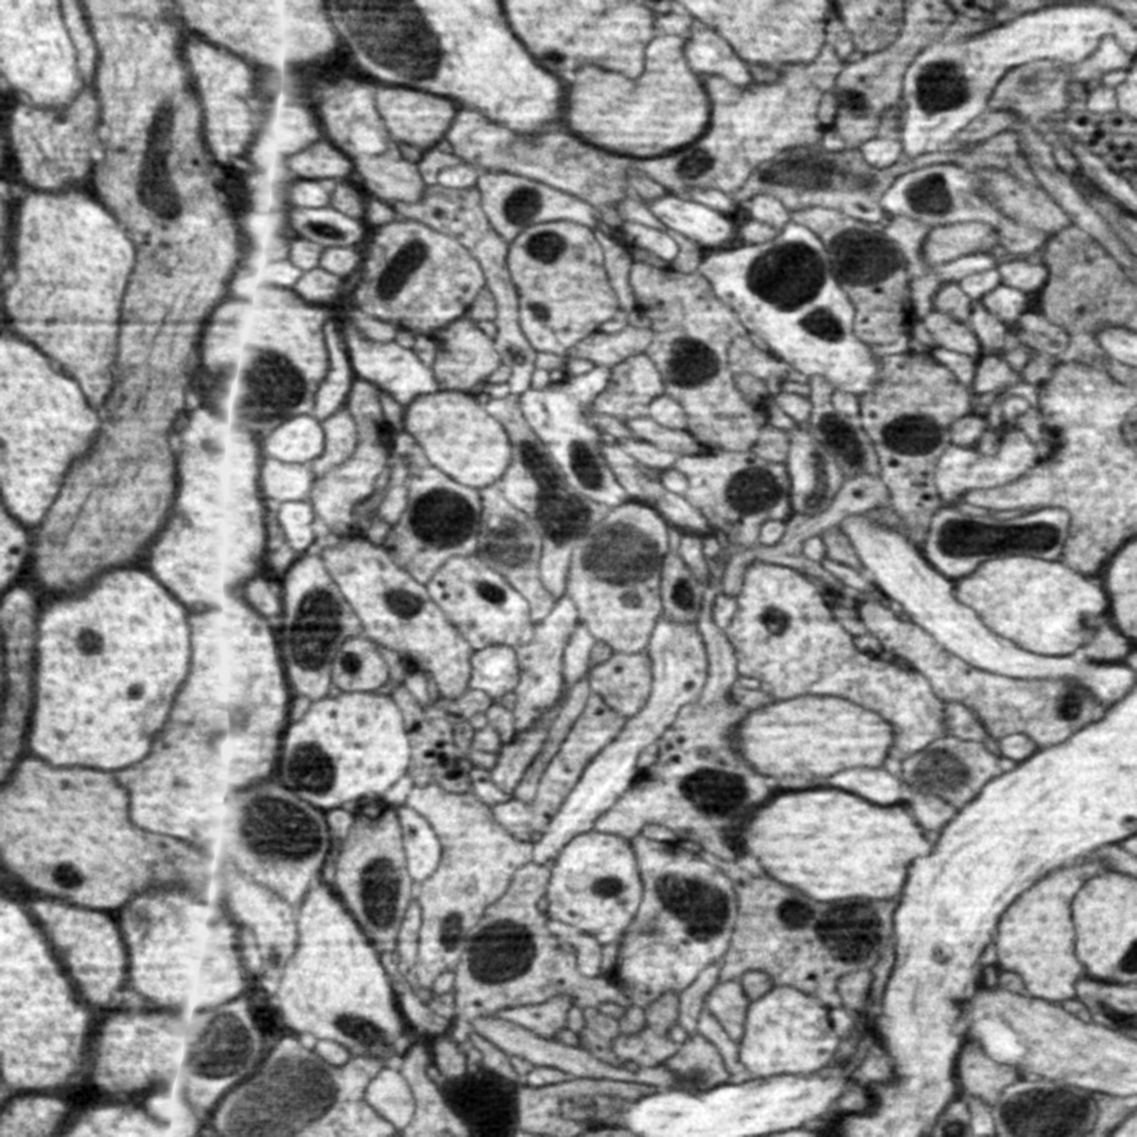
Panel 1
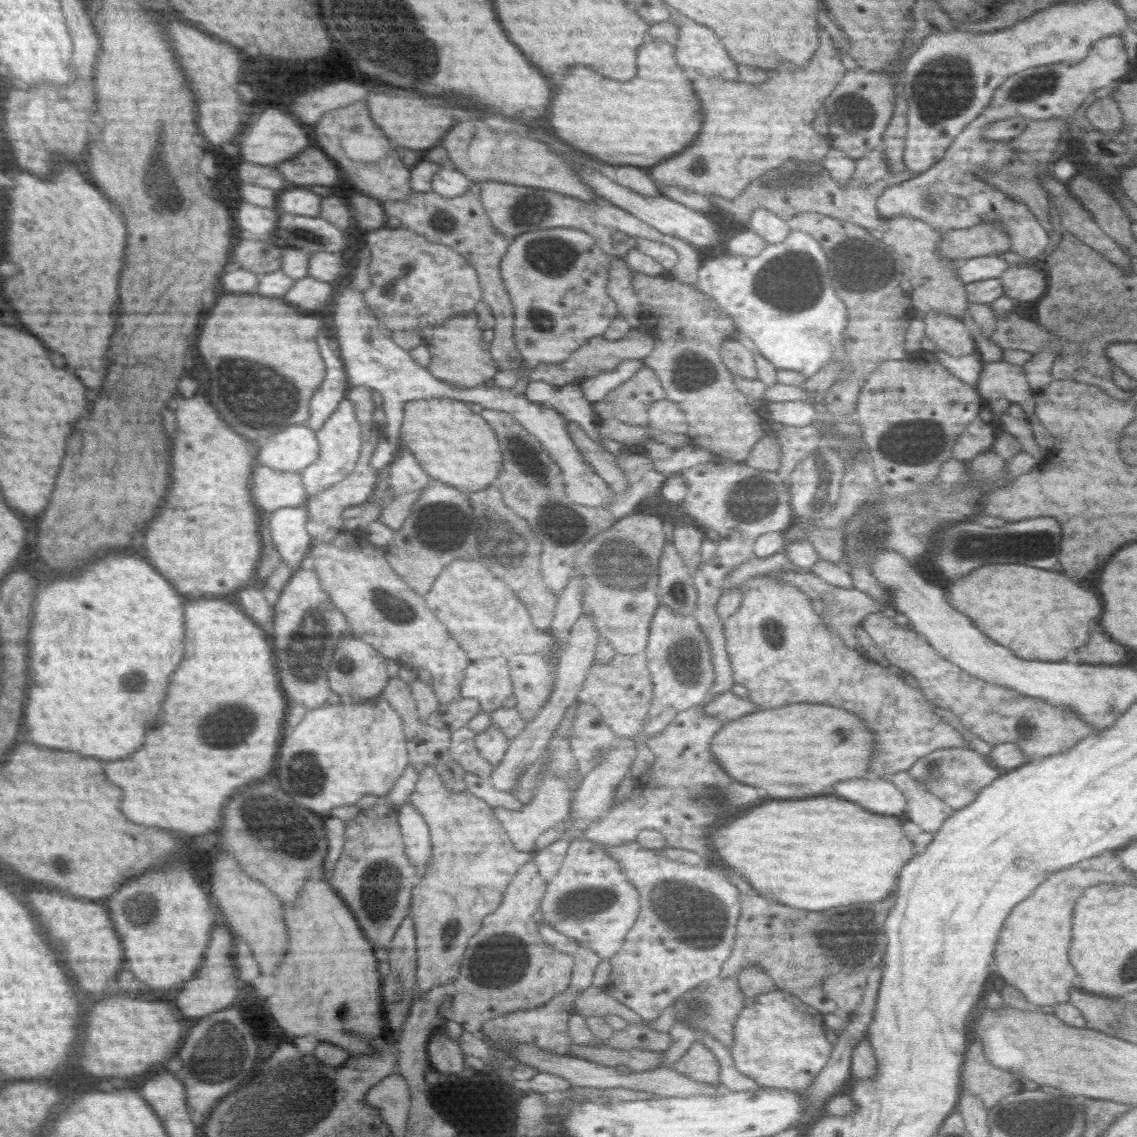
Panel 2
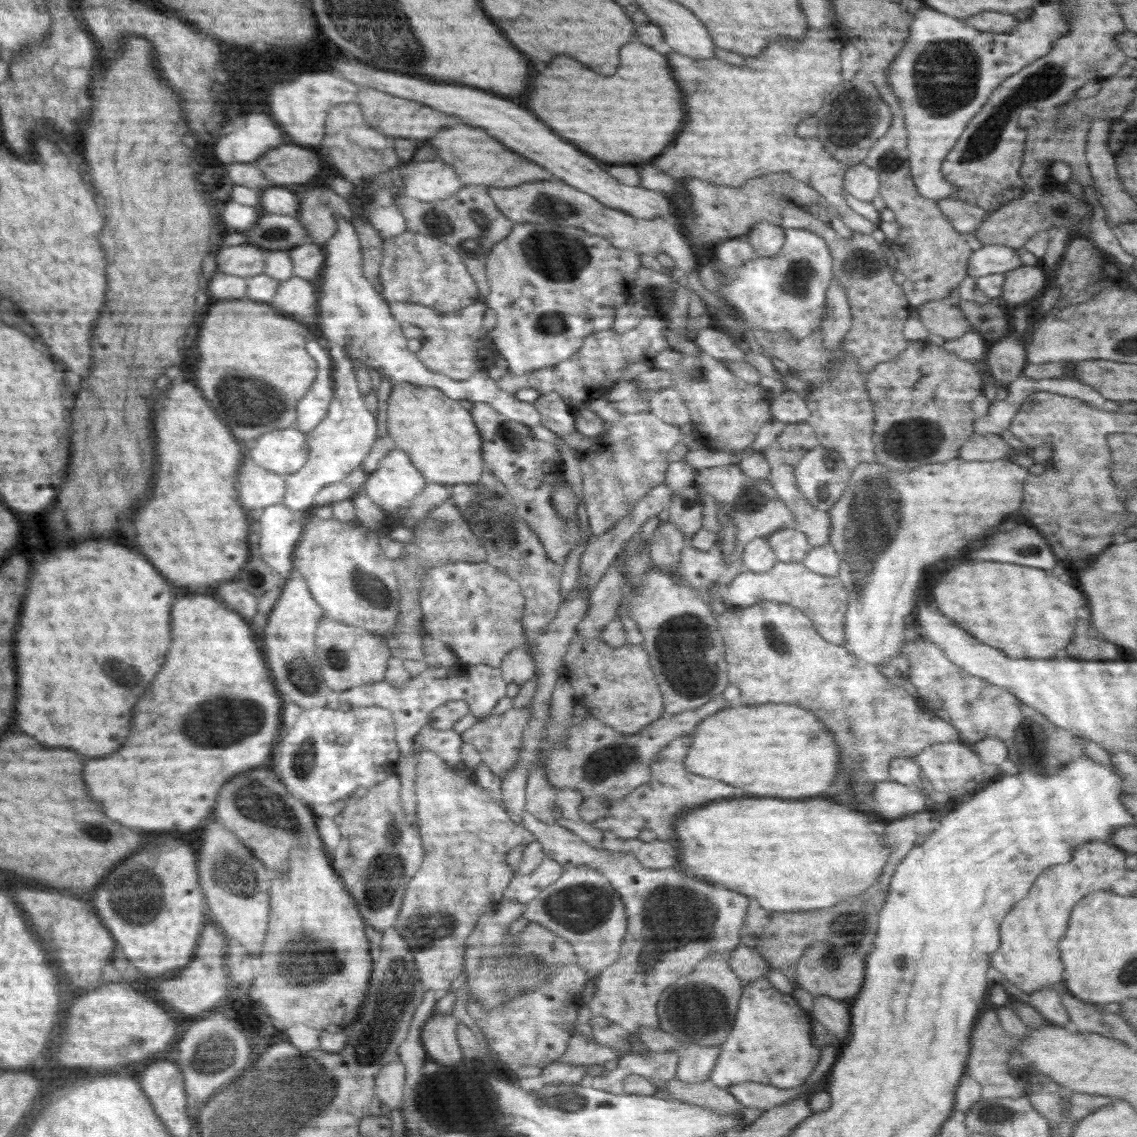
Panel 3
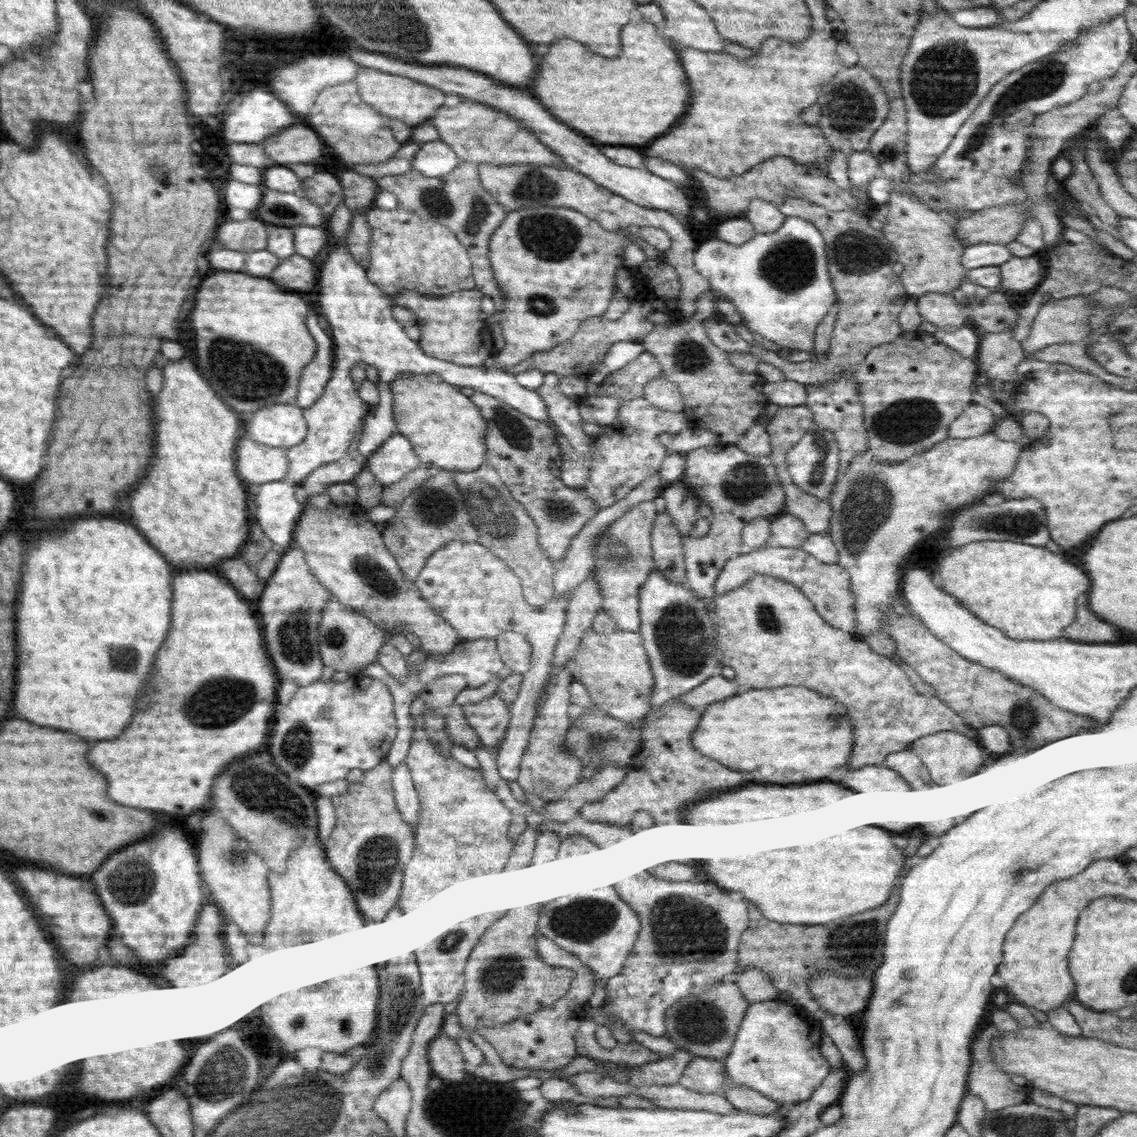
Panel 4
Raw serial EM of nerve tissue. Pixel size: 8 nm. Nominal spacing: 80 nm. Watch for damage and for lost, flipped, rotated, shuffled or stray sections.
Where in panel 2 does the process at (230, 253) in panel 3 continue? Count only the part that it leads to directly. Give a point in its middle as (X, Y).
(259, 257)

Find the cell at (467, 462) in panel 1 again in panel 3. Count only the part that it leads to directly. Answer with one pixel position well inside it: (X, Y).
(441, 436)

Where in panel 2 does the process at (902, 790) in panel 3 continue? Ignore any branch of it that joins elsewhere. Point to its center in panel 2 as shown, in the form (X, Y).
(879, 796)

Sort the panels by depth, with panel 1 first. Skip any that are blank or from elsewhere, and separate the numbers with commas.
1, 2, 4, 3

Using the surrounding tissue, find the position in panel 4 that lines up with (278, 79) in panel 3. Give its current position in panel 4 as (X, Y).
(272, 58)

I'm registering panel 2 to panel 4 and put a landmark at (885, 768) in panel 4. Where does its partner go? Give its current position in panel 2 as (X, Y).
(889, 783)

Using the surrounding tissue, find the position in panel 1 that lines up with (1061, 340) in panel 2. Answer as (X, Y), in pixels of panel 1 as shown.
(1062, 332)

